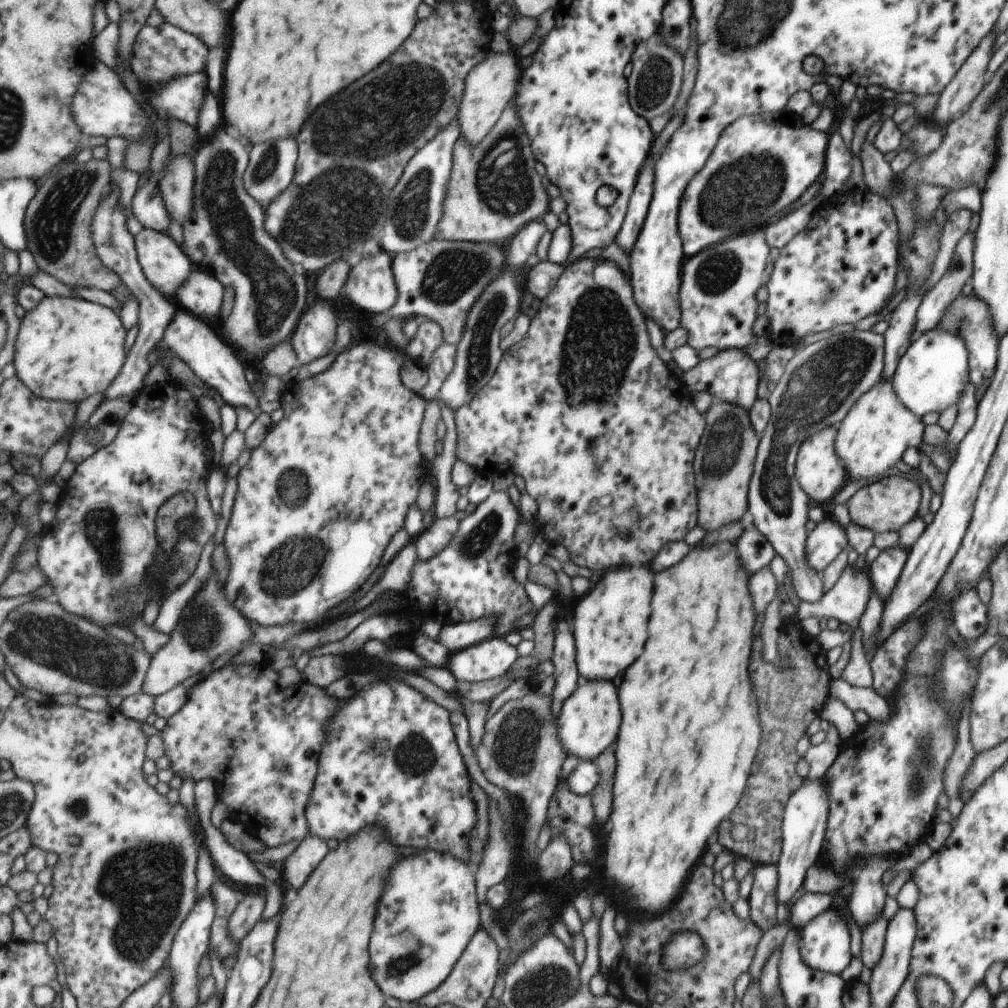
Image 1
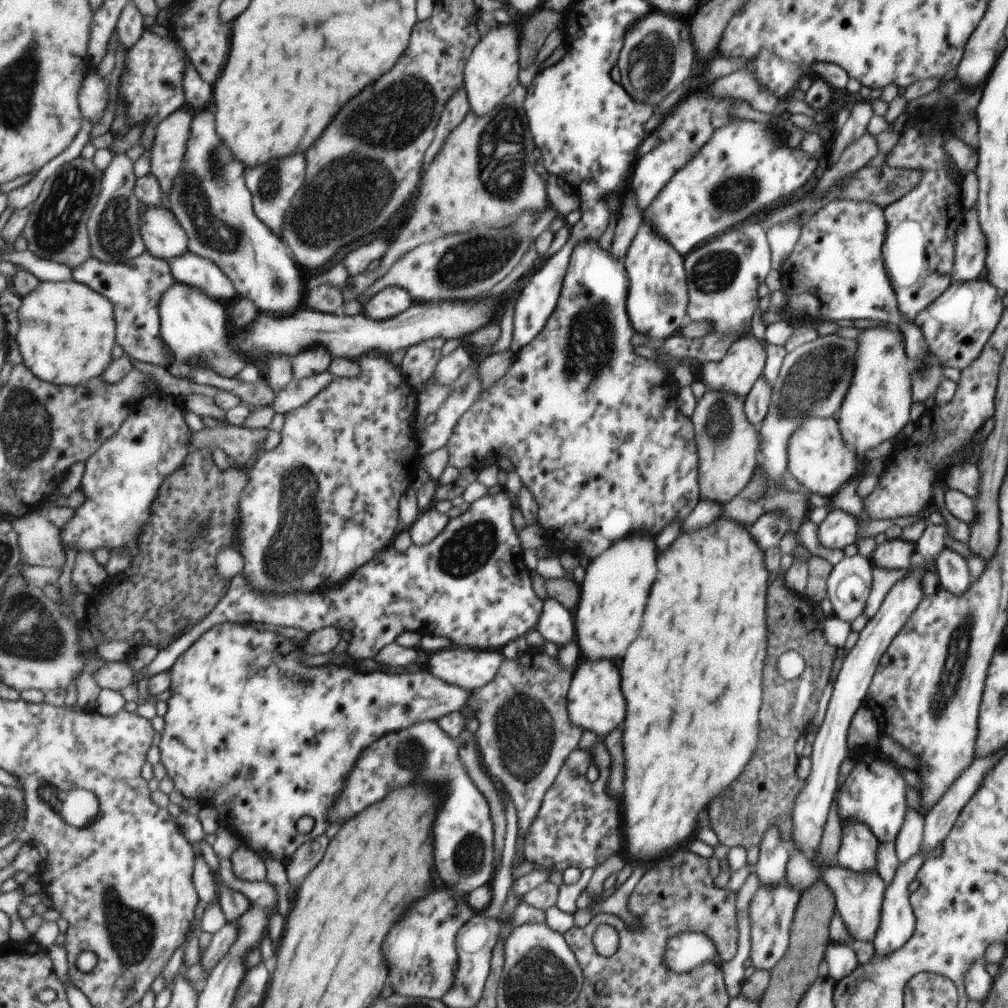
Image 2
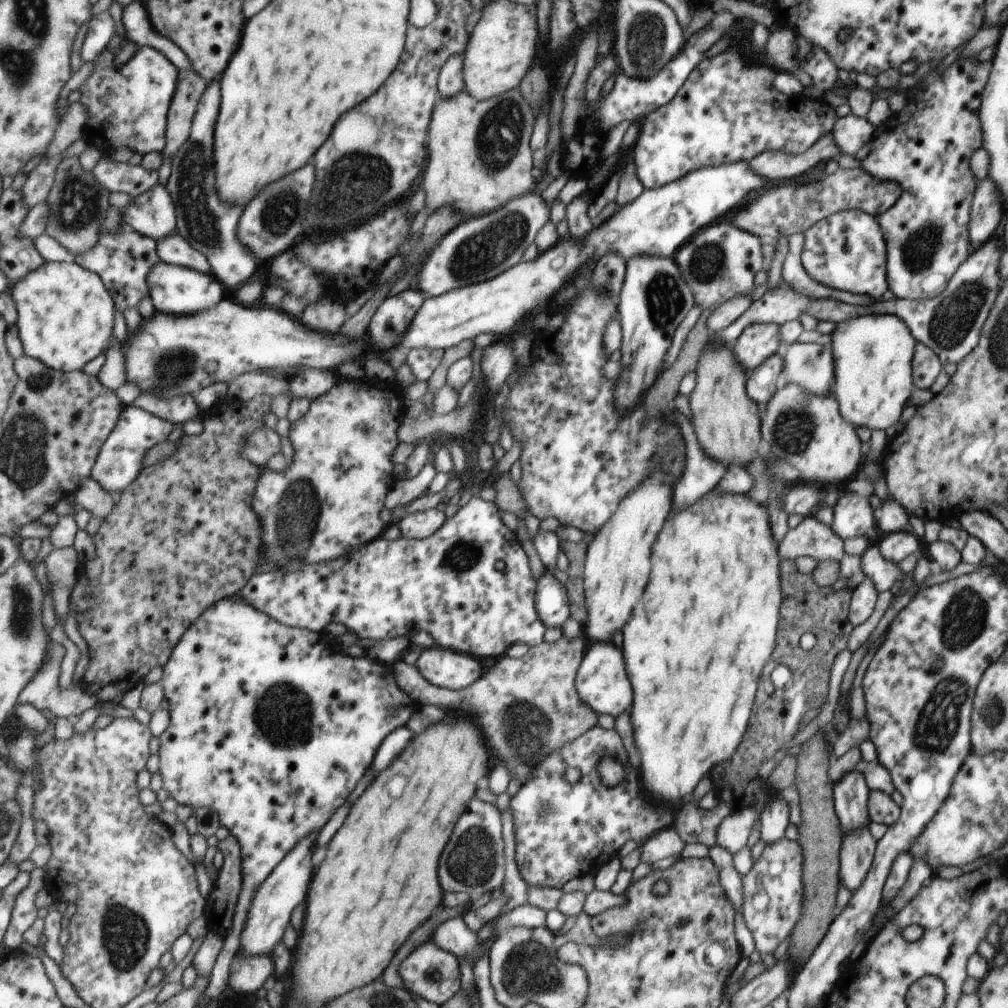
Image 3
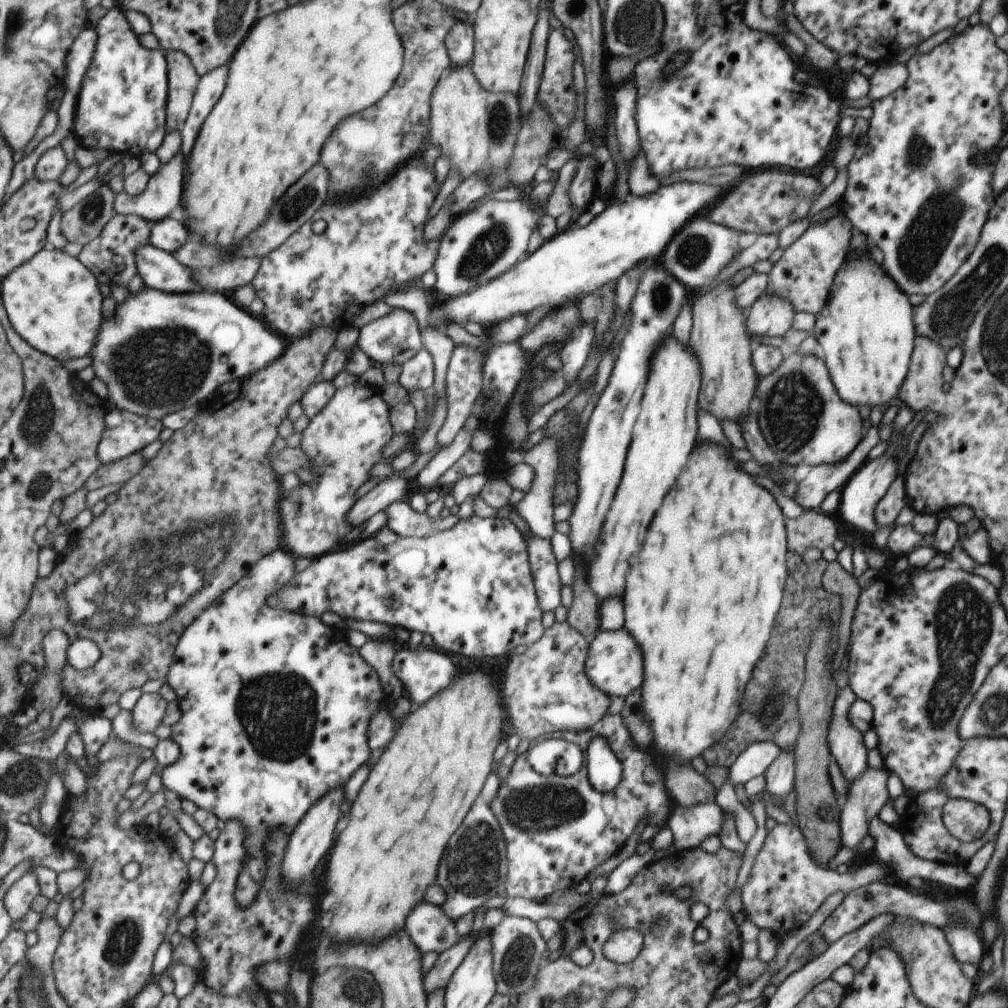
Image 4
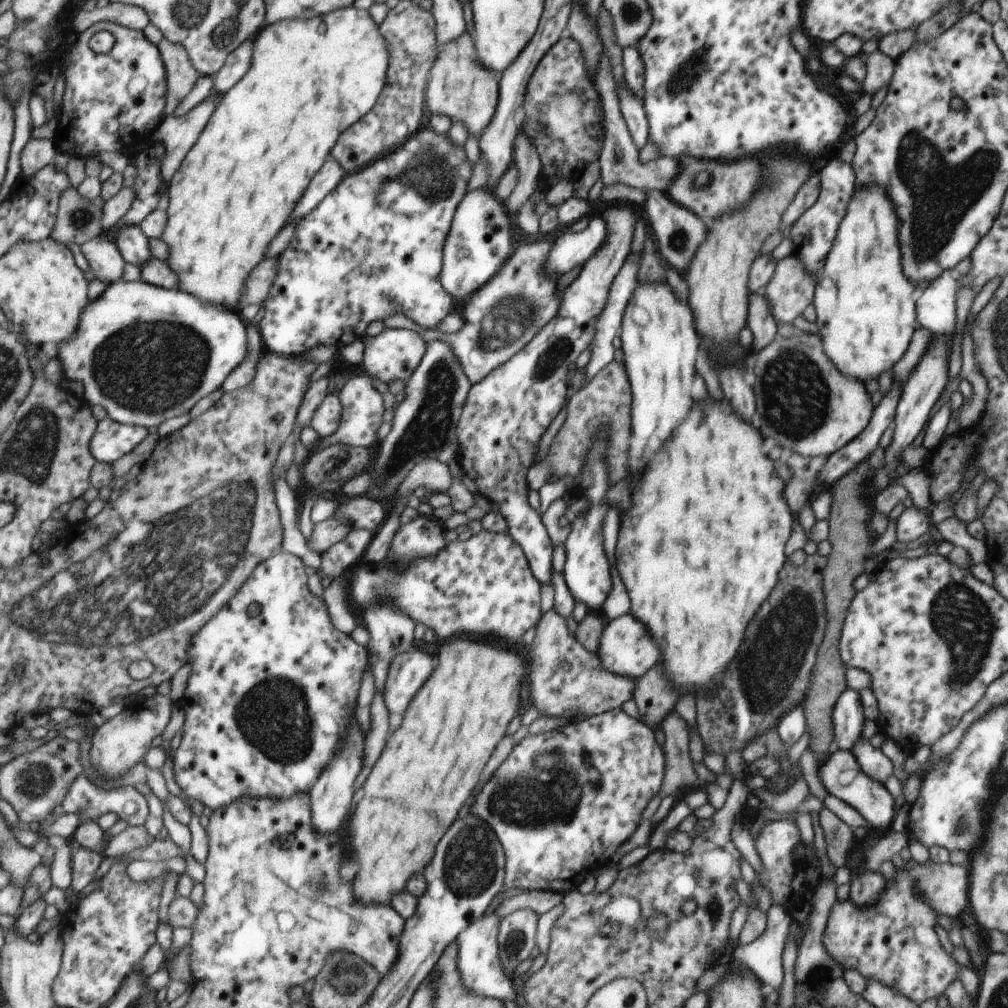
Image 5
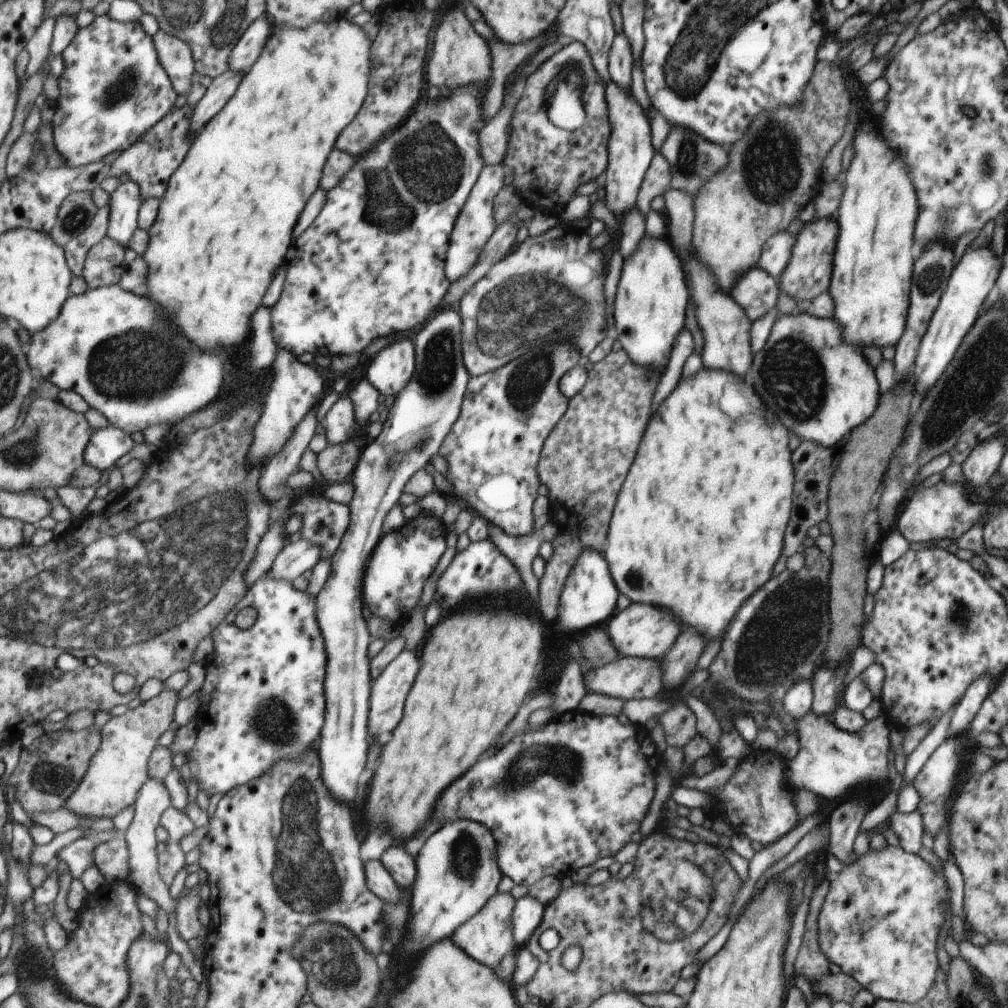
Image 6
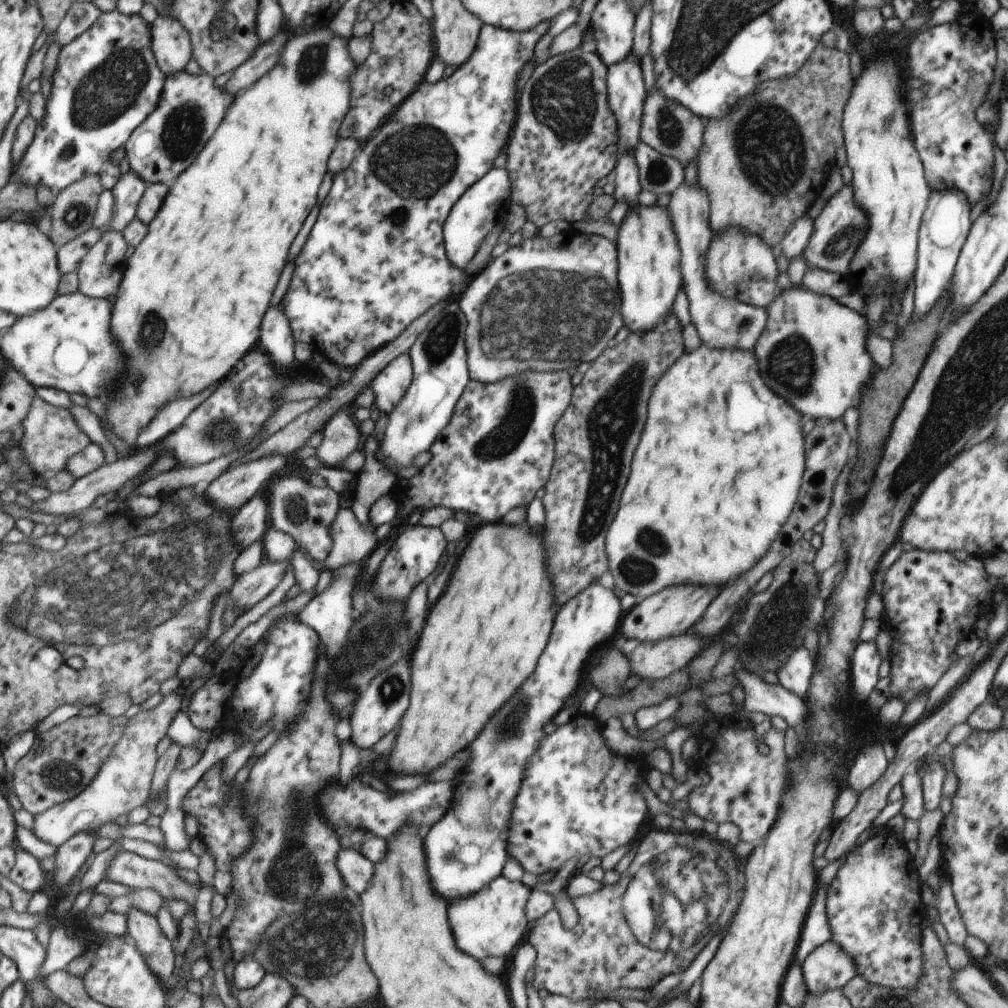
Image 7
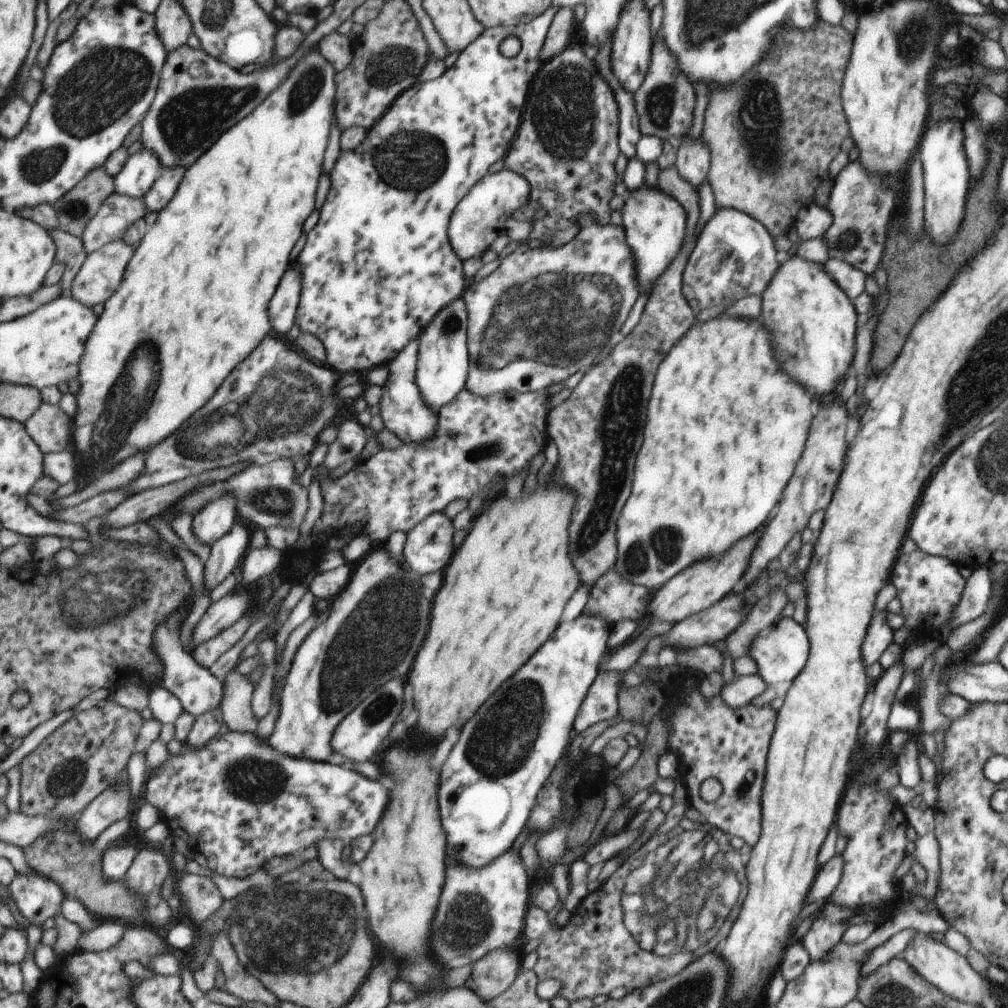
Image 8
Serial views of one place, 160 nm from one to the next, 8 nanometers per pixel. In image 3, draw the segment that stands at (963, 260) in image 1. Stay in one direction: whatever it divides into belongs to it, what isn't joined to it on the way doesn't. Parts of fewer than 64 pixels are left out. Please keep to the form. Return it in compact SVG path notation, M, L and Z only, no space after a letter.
M978 180L970 207L971 252L981 248L983 242L987 242L993 236L1001 220L1001 206L997 198L999 194L995 192L995 184L991 184L991 180Z

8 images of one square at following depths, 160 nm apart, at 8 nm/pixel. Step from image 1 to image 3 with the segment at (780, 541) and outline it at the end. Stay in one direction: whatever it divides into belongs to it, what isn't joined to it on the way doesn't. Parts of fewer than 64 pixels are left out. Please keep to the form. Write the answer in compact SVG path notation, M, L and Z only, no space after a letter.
M793 343L782 359L785 386L797 384L808 396L829 396L836 382L836 361L829 345Z

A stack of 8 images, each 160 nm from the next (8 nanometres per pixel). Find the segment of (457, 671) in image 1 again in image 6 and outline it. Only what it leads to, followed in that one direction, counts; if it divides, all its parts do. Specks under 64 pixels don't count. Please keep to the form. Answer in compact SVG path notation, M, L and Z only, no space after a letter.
M405 650L375 680L375 696L371 696L371 736L393 732L401 724L395 718L405 714L405 696L413 688L417 670L419 662L415 652Z

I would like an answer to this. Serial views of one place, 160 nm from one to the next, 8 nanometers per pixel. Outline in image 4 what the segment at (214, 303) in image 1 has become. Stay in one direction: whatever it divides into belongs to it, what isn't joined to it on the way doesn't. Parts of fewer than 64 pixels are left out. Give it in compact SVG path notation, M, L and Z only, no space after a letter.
M165 218L152 224L150 243L161 250L175 254L185 242L191 240L191 235L183 223L175 218Z

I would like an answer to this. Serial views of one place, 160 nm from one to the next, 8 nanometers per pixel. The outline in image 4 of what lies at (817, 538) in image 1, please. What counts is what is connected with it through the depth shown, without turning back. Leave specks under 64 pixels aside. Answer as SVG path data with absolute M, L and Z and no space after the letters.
M907 406L899 408L897 410L897 416L893 420L893 432L889 436L889 442L887 442L885 452L879 458L873 458L865 466L861 466L839 490L840 502L837 512L839 512L841 520L849 526L848 529L853 528L853 530L861 530L861 532L873 534L873 532L881 528L879 524L875 524L875 518L873 518L874 508L887 491L887 488L889 488L891 480L895 480L897 462L895 462L893 454L899 450L901 438L903 438L903 432L901 430L911 422L911 418L913 418L913 412Z

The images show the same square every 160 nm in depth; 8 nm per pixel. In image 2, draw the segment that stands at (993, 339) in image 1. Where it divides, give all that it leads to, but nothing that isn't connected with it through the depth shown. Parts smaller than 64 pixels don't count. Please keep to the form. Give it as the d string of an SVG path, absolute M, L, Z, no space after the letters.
M973 278L961 284L950 284L949 289L921 312L913 323L923 336L925 349L943 360L943 364L961 371L971 364L971 360L977 358L995 330L1003 308L1002 298L997 290L989 282L985 282L985 279Z

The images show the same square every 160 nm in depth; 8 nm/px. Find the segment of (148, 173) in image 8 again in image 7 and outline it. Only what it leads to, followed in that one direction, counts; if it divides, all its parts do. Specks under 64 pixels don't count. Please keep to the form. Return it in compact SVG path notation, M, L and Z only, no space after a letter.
M136 172L125 173L112 188L116 200L116 215L112 230L123 232L138 216L138 206L149 187Z

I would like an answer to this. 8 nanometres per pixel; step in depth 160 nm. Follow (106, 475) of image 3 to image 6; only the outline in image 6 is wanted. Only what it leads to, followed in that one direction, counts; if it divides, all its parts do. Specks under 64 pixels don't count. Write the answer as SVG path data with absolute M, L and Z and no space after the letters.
M114 425L95 431L86 449L86 465L105 472L117 464L137 445L130 435Z

